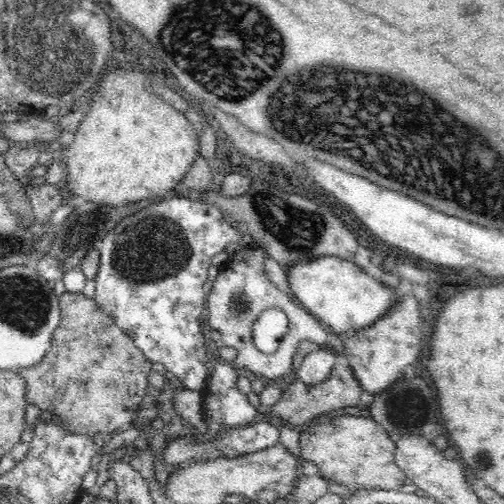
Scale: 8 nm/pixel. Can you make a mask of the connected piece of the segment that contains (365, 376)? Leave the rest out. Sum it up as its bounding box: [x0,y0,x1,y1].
[343,295,422,398]

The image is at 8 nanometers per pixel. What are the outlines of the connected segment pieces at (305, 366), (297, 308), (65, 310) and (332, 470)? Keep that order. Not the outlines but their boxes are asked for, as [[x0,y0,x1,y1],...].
[[296,347,339,385],[205,243,328,379],[18,292,152,439],[300,415,408,490]]

